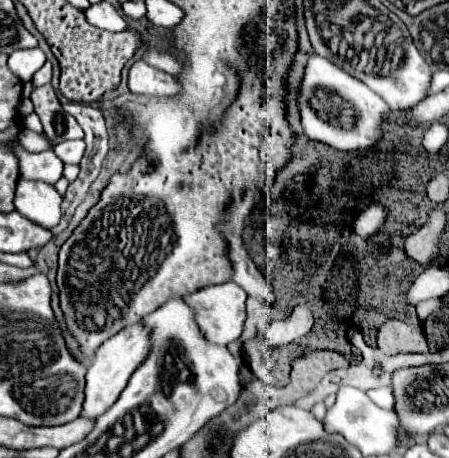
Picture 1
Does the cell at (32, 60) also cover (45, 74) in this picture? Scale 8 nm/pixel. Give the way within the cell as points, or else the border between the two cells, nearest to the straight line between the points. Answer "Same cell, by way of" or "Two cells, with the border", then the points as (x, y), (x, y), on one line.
Two cells, with the border (31, 82), (34, 73), (47, 61)

